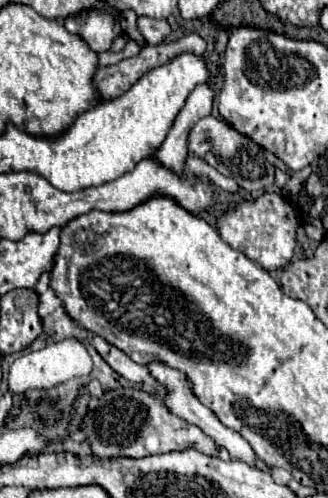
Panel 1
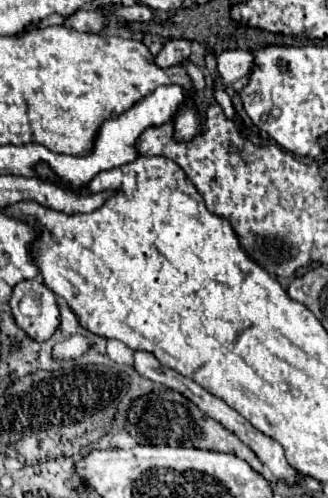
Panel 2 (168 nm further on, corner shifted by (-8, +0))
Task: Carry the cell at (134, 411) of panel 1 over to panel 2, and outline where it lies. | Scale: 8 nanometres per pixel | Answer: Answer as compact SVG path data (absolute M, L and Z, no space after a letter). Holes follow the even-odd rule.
M172 389L154 391L150 395L136 399L128 413L128 433L140 445L182 445L182 447L196 447L196 449L206 449L206 451L232 453L244 459L258 473L262 473L262 467L264 467L248 445L244 445L236 435L232 435L226 427L216 423L212 417L206 417L204 411L200 411L190 399L184 399L184 395Z

